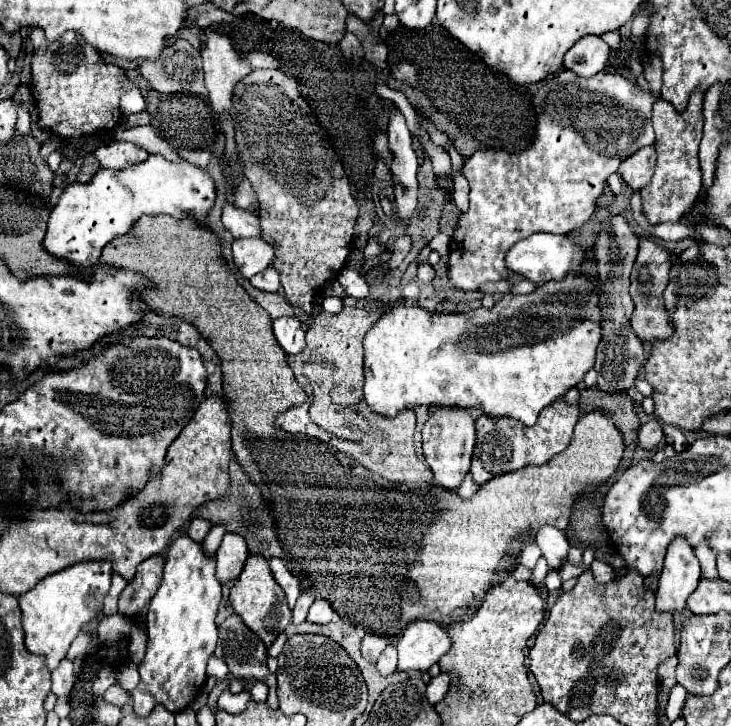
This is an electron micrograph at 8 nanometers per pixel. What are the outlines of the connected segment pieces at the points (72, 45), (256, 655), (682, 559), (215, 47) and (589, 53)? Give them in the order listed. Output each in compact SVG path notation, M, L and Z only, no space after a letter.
M34 28L30 38L36 48L32 60L32 93L40 114L40 126L72 140L76 146L84 142L86 134L112 130L122 120L118 102L122 96L122 84L128 80L124 70L114 64L106 64L100 52L76 38L74 32L50 42L42 28Z
M230 616L218 628L218 644L216 644L214 656L222 658L228 664L228 668L230 668L230 672L232 672L232 676L236 680L242 680L242 682L264 682L270 688L270 694L265 703L272 709L279 708L276 676L270 674L268 666L266 666L266 646L250 628L246 628L246 624L238 616Z
M674 540L668 546L664 570L656 590L656 610L660 614L680 614L688 596L700 582L700 564L686 540Z
M210 28L200 30L200 52L204 60L204 76L210 102L216 112L230 108L232 88L238 80L250 72L246 64L236 58L228 36L218 34Z
M584 36L570 48L570 52L566 52L564 68L588 78L594 76L598 70L604 70L608 56L610 48L600 36Z

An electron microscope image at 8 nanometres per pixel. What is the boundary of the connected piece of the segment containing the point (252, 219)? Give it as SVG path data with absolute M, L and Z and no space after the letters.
M226 203L222 210L224 227L236 238L262 237L260 220L250 212Z

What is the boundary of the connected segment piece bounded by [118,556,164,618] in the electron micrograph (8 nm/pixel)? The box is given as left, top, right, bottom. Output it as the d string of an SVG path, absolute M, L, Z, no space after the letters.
M152 556L144 560L138 566L136 576L122 590L118 598L118 612L128 618L138 614L148 604L148 600L158 592L162 582L162 572L164 572L162 556Z

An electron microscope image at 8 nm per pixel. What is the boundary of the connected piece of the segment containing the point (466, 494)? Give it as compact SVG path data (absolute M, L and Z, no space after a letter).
M466 476L466 478L464 478L464 482L462 482L462 488L458 488L458 490L456 490L456 494L458 494L460 498L470 498L476 490L478 490L478 484L474 484L474 478Z

